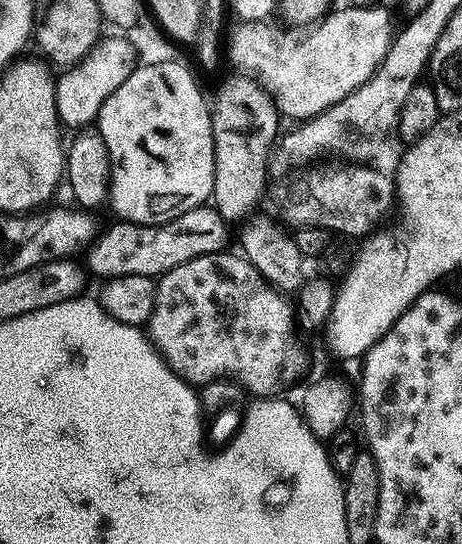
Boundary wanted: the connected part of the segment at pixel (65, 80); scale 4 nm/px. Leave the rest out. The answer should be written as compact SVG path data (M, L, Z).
M121 35L113 36L103 36L86 57L67 68L61 74L63 76L57 78L56 111L63 126L80 129L89 126L90 121L95 122L106 98L110 97L138 66L137 51L131 43Z

